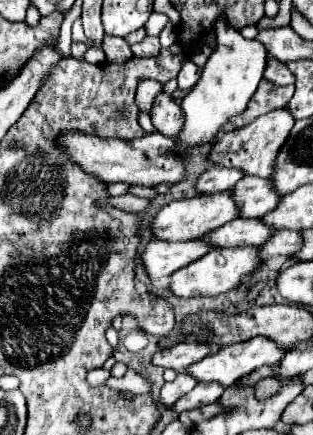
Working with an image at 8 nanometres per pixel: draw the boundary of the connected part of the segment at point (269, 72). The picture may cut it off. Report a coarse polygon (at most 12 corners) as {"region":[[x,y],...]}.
{"region":[[268,58],[264,78],[278,86],[294,84],[288,66]]}

